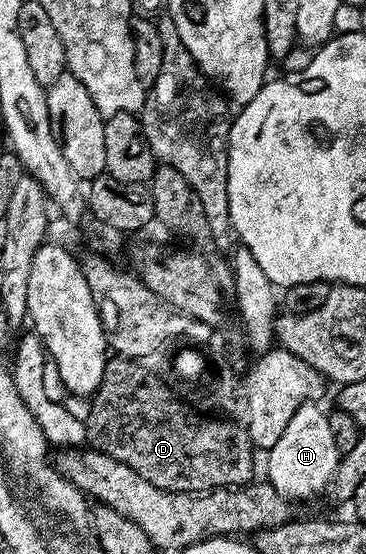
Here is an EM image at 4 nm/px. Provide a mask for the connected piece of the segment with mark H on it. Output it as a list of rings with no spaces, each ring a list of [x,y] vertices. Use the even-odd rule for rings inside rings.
[[[315,403],[302,405],[289,419],[285,431],[281,431],[281,439],[277,439],[275,446],[266,454],[266,480],[281,496],[295,503],[317,496],[326,485],[328,488],[339,466],[339,448],[329,432],[327,413],[319,407]]]

